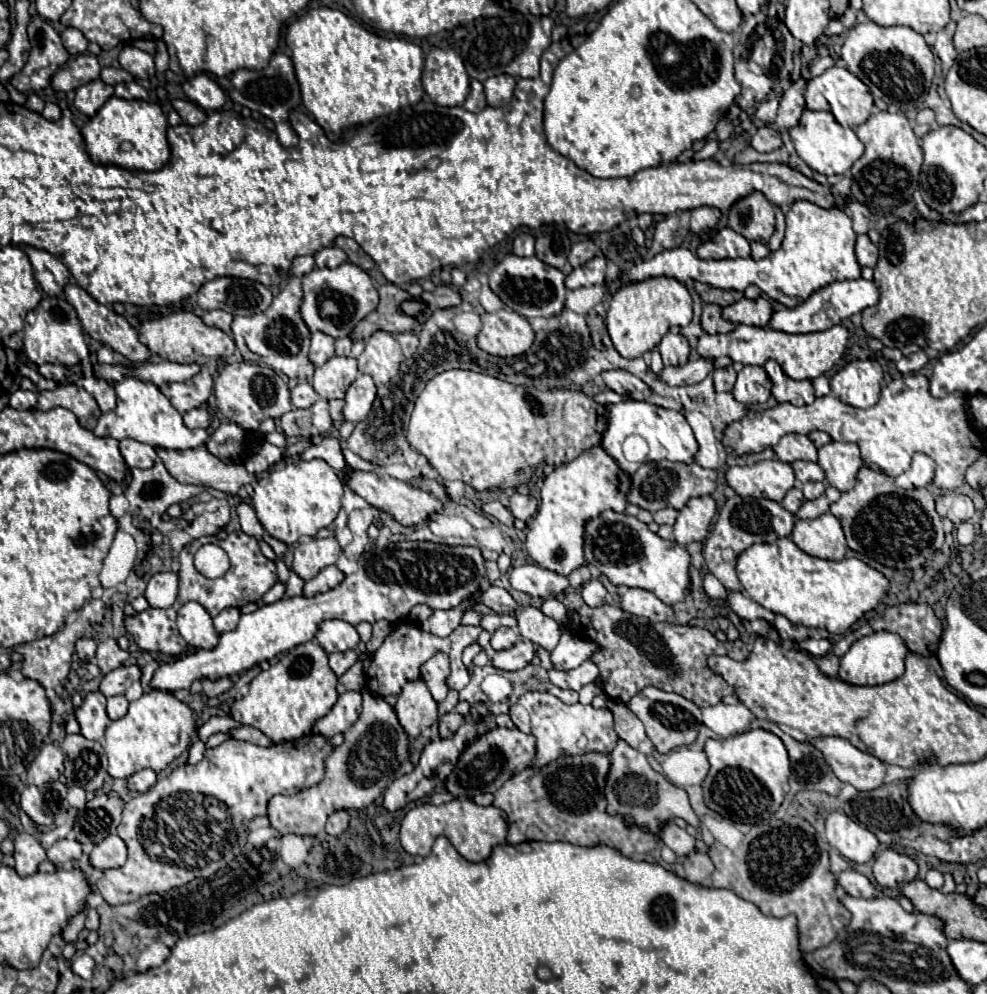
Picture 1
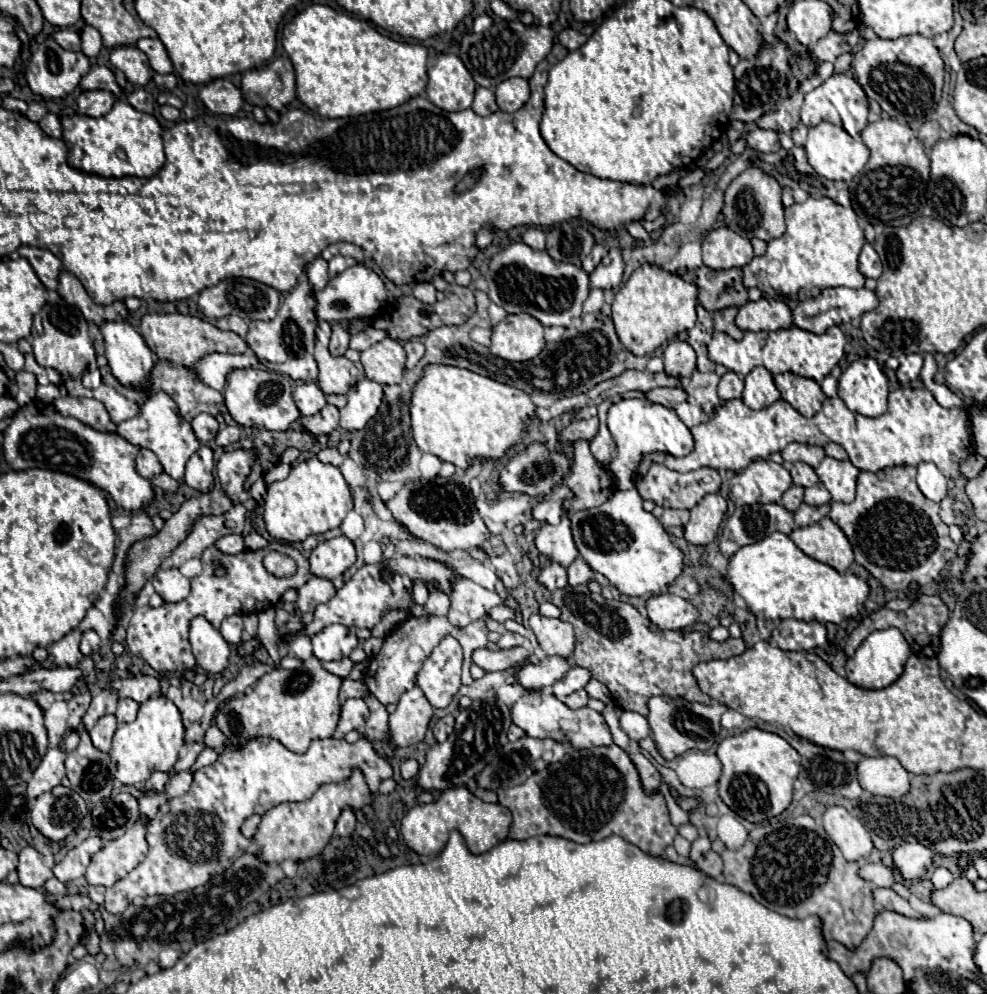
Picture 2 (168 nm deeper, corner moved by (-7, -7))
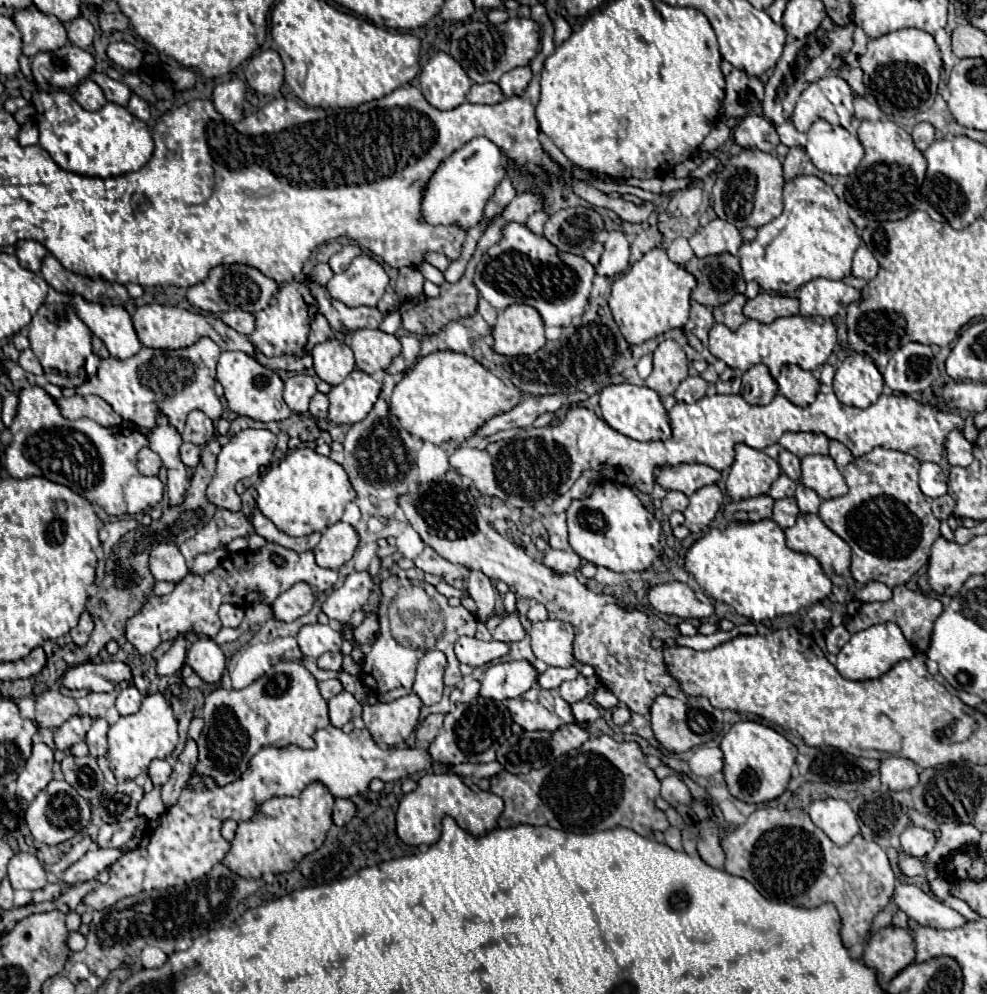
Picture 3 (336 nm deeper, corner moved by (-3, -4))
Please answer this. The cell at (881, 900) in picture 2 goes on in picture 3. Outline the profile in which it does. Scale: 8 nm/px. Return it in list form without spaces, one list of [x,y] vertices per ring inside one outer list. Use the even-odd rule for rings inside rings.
[[[898,885],[894,891],[894,901],[900,911],[920,925],[934,929],[956,929],[966,925],[966,919],[958,911],[944,905],[936,897],[926,895],[916,885]]]

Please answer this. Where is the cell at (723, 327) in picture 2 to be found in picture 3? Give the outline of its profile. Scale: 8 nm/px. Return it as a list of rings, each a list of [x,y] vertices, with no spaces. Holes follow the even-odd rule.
[[[744,295],[732,297],[728,303],[716,307],[716,309],[712,311],[712,313],[714,313],[714,319],[716,319],[718,323],[728,325],[728,329],[736,331],[736,329],[746,321],[746,317],[744,317],[744,313],[742,313],[744,303],[746,303],[746,297],[744,297]]]

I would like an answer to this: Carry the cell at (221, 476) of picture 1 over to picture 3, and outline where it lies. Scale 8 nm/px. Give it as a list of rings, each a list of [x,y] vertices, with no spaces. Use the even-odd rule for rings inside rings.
[[[182,443],[180,445],[180,459],[186,467],[196,467],[200,463],[200,447],[192,443]]]

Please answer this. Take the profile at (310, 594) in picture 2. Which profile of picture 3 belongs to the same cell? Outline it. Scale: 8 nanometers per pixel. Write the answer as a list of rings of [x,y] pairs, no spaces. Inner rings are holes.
[[[304,583],[300,585],[294,585],[290,591],[282,593],[272,605],[272,617],[278,619],[278,621],[284,621],[284,623],[290,623],[302,615],[306,615],[312,605],[316,601],[316,595],[312,593],[312,589]]]

